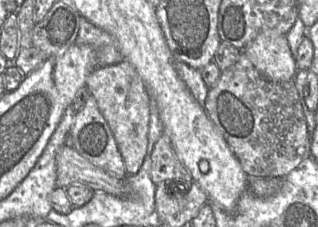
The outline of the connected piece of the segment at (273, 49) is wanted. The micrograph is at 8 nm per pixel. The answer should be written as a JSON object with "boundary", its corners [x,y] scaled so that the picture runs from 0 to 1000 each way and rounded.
{"boundary":[[[871,132],[821,137],[758,229],[840,348],[858,357],[925,352],[937,313],[903,159]]]}

